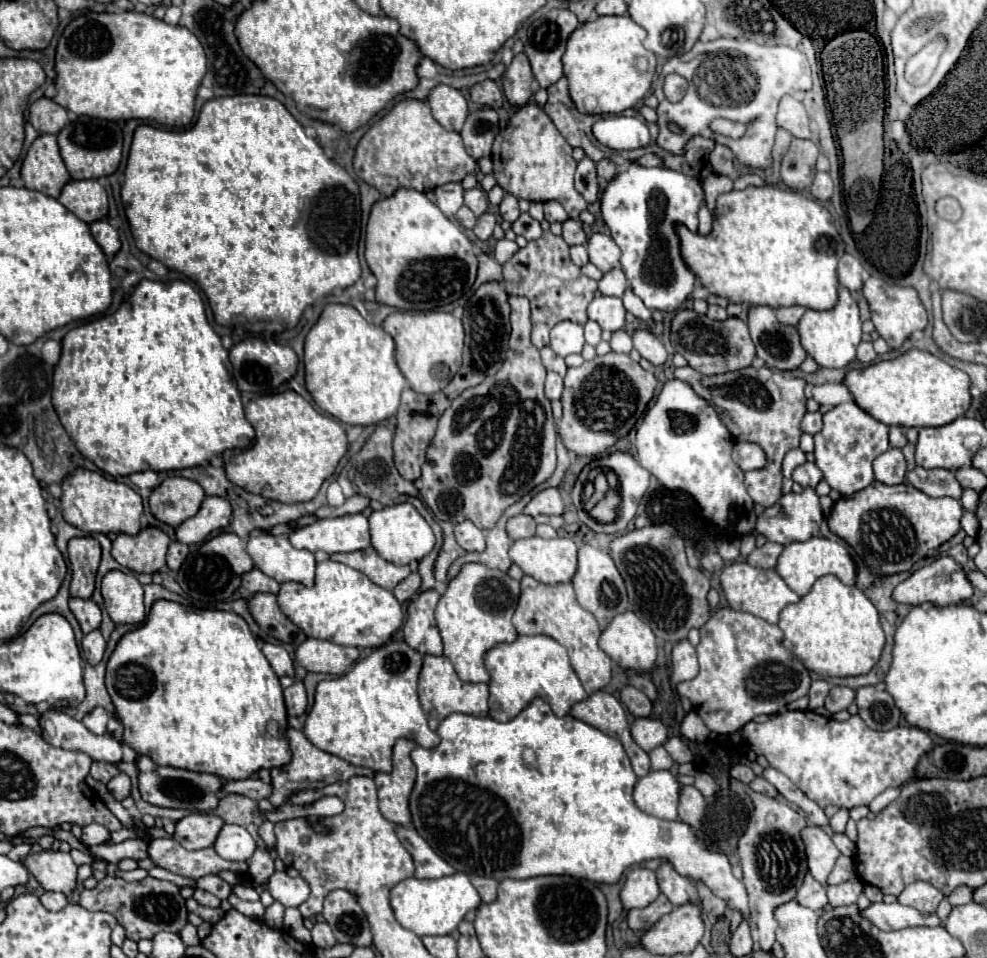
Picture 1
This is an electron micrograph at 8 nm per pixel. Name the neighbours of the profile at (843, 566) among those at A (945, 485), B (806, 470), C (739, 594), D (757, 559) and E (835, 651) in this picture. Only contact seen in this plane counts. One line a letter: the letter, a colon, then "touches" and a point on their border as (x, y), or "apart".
A: apart
B: apart
C: touches (786, 583)
D: touches (778, 558)
E: touches (822, 576)

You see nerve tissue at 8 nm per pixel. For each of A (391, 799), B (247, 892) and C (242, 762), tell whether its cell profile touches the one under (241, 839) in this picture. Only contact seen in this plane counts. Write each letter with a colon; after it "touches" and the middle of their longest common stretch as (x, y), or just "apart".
A: apart
B: apart
C: apart

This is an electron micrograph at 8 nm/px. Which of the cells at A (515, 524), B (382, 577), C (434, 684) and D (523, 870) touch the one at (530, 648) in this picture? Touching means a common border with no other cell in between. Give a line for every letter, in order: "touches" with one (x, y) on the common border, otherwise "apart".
A: apart
B: apart
C: touches (488, 699)
D: touches (526, 706)

